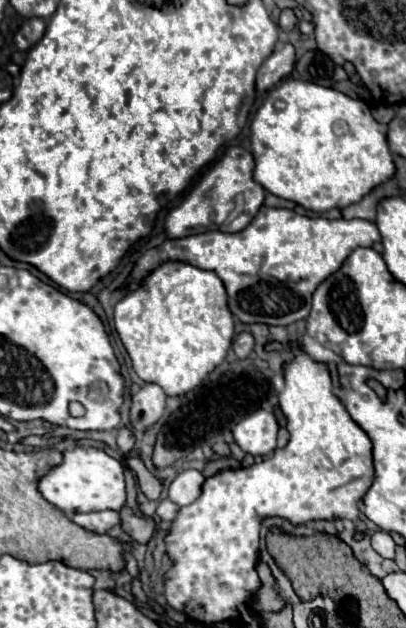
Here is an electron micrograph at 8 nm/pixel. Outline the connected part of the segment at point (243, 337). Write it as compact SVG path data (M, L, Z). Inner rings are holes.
M247 331L239 333L239 335L235 337L235 341L233 341L233 351L235 351L237 359L247 359L249 353L253 351L253 343L255 343L255 341L253 341L251 333L247 333Z

